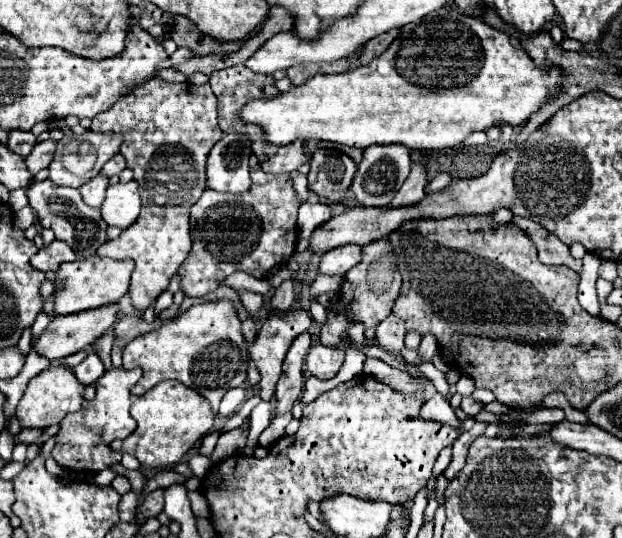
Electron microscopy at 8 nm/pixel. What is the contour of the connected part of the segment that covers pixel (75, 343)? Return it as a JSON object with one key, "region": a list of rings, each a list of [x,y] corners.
{"region":[[[107,305],[105,309],[91,309],[89,313],[73,313],[69,317],[55,317],[49,327],[39,335],[39,339],[33,343],[33,349],[37,355],[49,359],[49,361],[59,361],[67,355],[73,355],[81,351],[83,347],[93,345],[117,319],[117,305]]]}

